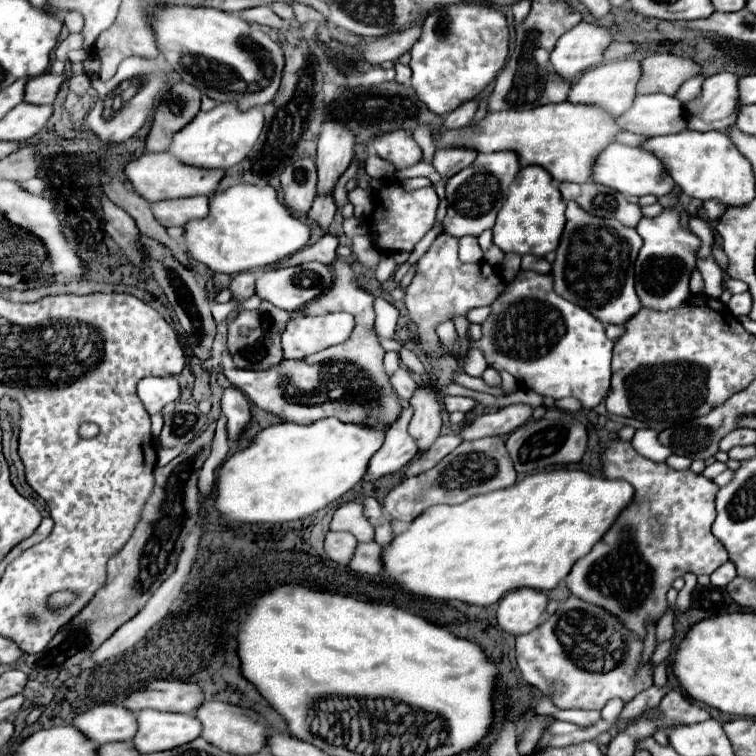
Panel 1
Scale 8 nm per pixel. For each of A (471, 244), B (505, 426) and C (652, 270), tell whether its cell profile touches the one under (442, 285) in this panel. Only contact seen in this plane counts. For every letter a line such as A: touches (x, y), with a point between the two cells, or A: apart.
A: touches (461, 259)
B: apart
C: apart

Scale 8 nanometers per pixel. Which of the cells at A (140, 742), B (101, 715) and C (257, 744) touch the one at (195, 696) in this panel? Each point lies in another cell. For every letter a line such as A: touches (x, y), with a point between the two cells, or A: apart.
A: touches (164, 711)
B: touches (128, 709)
C: touches (198, 706)

